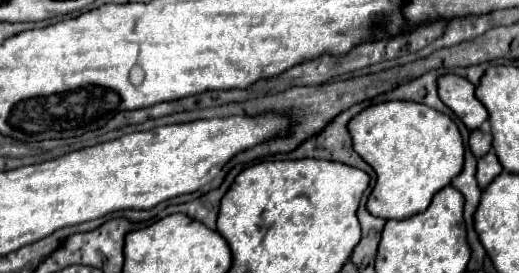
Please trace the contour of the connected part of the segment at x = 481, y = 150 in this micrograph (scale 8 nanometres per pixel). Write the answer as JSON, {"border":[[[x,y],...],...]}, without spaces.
{"border":[[[483,125],[477,131],[471,131],[471,139],[469,139],[469,147],[473,151],[475,157],[485,155],[491,147],[493,147],[493,135],[491,135],[491,125]]]}

